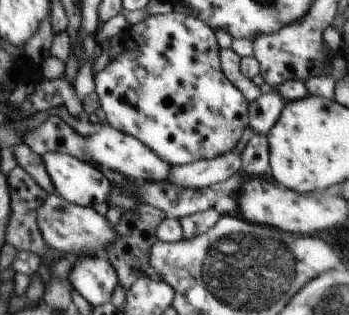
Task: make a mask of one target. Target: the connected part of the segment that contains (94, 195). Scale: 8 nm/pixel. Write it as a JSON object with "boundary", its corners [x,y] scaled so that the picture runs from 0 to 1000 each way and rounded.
{"boundary":[[[138,479],[117,495],[155,610],[203,644],[258,657],[301,641],[321,578],[275,530],[195,486]]]}

